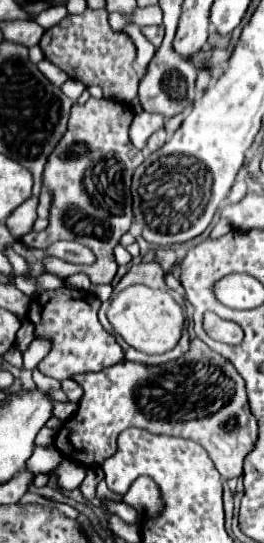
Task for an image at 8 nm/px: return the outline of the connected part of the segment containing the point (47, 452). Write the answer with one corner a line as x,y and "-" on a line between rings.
35,446
33,456
27,460
27,470
35,472
35,474
51,474
51,470
59,464
59,460
63,460
61,452
55,446

